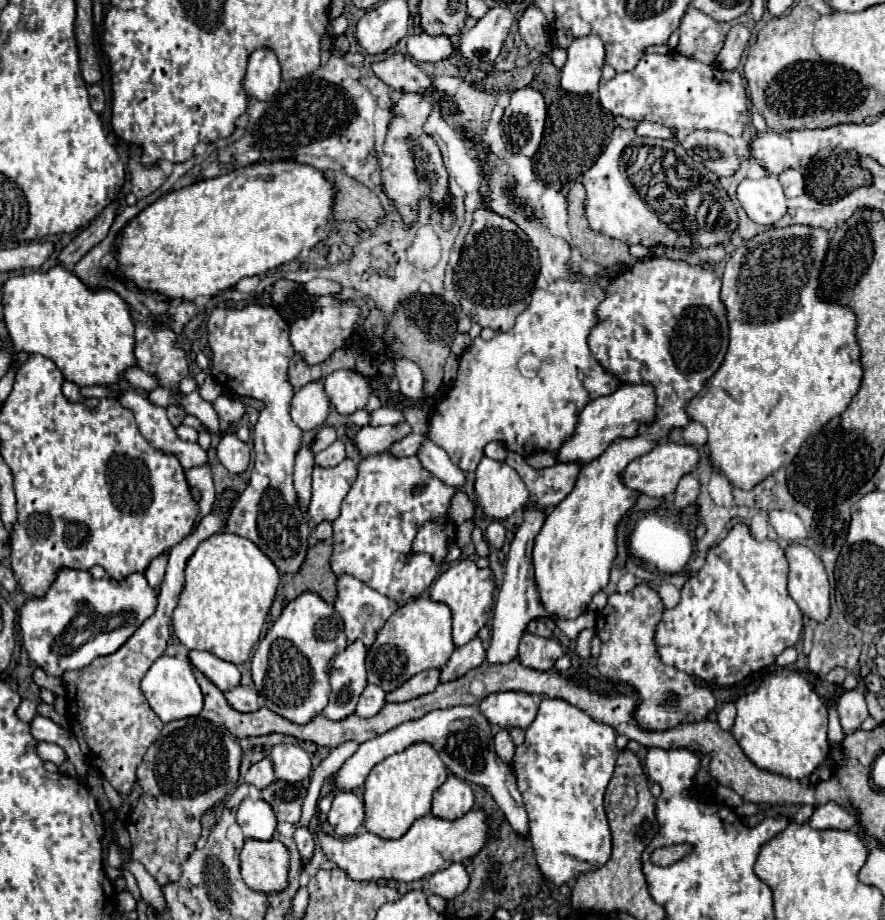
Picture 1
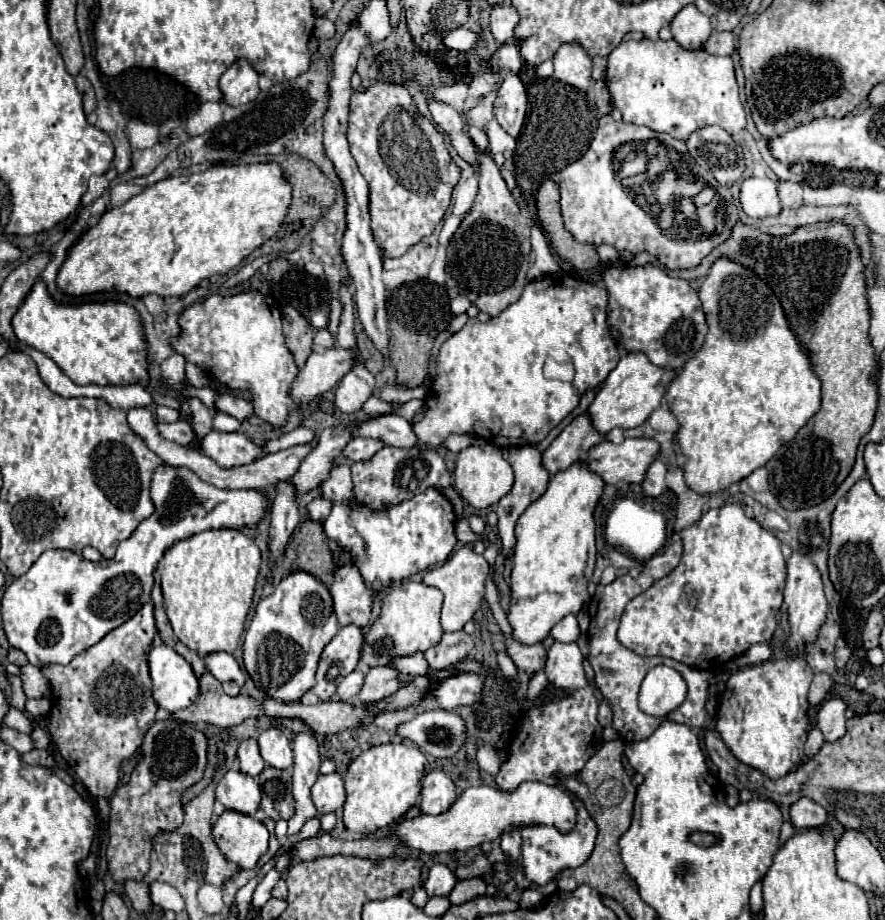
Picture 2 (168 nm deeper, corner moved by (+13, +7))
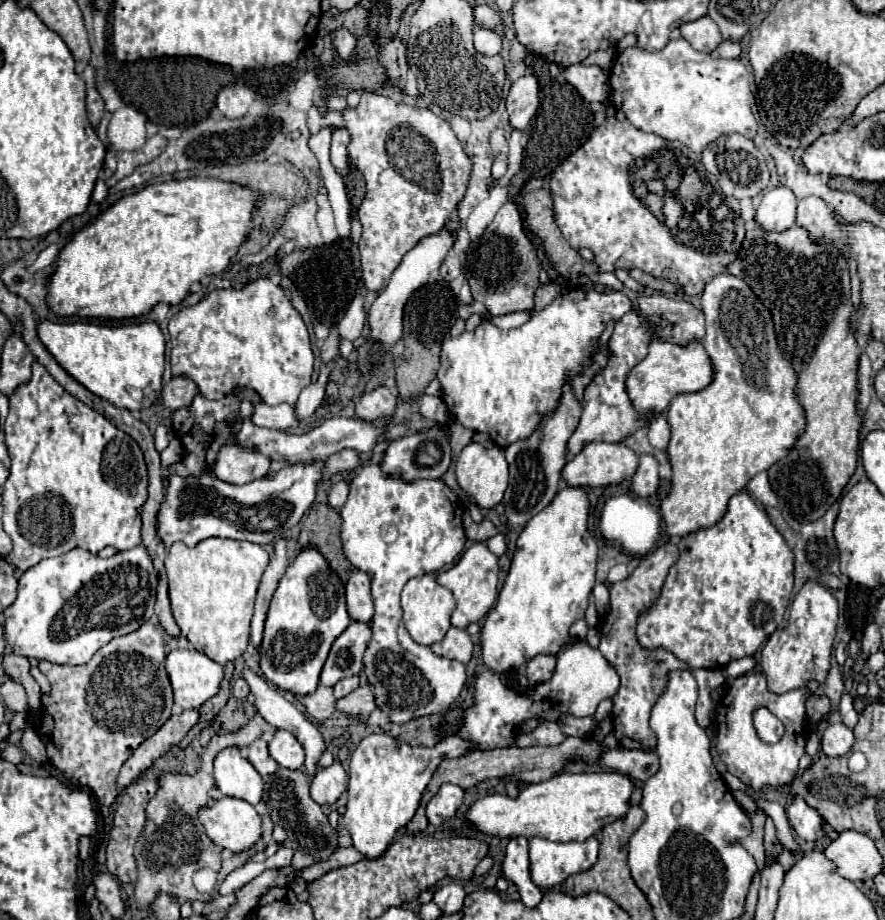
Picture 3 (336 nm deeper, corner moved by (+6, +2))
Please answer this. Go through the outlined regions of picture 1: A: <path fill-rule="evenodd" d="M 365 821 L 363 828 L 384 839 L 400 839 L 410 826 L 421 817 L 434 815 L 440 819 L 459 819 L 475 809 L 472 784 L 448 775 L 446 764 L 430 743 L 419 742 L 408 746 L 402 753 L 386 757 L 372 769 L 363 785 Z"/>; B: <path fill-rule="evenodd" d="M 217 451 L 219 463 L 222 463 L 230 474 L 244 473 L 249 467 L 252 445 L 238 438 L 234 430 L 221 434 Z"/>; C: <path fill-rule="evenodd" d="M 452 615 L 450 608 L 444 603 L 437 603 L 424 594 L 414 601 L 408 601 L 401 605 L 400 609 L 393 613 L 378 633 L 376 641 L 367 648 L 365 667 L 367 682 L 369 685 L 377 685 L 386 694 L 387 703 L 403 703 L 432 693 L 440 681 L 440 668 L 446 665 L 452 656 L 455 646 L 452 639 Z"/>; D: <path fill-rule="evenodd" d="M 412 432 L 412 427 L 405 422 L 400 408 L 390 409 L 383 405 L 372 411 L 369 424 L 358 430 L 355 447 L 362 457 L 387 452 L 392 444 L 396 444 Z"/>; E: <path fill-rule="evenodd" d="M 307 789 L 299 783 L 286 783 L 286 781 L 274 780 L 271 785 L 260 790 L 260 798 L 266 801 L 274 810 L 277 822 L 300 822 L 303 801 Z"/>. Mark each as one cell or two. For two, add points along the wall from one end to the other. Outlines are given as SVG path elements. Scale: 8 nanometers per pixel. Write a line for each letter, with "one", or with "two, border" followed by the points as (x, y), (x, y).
A: two, border (449, 775), (432, 794), (430, 803), (431, 813)
B: one
C: two, border (439, 669), (428, 668), (417, 672), (387, 694)
D: two, border (404, 422), (385, 424), (378, 427), (368, 424)
E: one

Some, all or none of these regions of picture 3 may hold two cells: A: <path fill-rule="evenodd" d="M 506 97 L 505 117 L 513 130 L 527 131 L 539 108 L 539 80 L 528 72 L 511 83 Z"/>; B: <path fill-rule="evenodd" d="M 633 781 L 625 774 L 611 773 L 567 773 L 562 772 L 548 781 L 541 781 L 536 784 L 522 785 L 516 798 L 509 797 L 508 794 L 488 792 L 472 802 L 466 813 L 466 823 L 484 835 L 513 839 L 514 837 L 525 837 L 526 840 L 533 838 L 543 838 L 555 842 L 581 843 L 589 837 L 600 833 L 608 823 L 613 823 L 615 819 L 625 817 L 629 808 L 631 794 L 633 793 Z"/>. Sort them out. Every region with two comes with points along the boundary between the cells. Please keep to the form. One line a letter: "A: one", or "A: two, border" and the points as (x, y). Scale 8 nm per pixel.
A: one
B: one

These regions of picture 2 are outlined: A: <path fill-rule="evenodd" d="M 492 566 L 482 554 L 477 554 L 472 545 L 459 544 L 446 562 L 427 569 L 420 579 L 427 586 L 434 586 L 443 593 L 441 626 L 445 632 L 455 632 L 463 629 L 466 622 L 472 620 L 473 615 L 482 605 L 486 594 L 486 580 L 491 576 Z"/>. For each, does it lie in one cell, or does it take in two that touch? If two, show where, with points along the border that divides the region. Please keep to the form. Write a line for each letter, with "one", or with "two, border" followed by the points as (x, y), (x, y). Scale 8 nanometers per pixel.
A: one

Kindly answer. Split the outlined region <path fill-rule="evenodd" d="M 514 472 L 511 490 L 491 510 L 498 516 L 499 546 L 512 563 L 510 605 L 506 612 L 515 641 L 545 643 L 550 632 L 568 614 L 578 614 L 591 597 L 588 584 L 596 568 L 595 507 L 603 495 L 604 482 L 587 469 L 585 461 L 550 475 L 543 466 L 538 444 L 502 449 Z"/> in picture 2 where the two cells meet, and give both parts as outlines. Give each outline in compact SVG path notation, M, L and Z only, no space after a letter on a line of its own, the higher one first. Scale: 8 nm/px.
M525 444L525 446L518 446L512 448L502 449L503 458L509 462L511 469L514 472L514 481L511 485L511 490L507 491L496 505L492 505L491 510L496 512L498 516L498 539L499 546L502 547L502 553L505 557L510 557L513 546L516 544L515 539L515 525L519 517L535 500L539 499L545 490L549 487L550 473L543 466L543 451L538 448L538 444Z
M585 461L550 475L549 487L517 520L512 563L510 605L506 612L515 641L545 643L550 632L568 614L578 614L591 597L588 584L596 568L595 507L603 495L604 482L587 469Z

